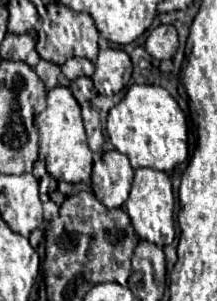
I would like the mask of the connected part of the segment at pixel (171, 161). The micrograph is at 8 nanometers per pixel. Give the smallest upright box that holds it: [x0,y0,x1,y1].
[107,85,187,171]

